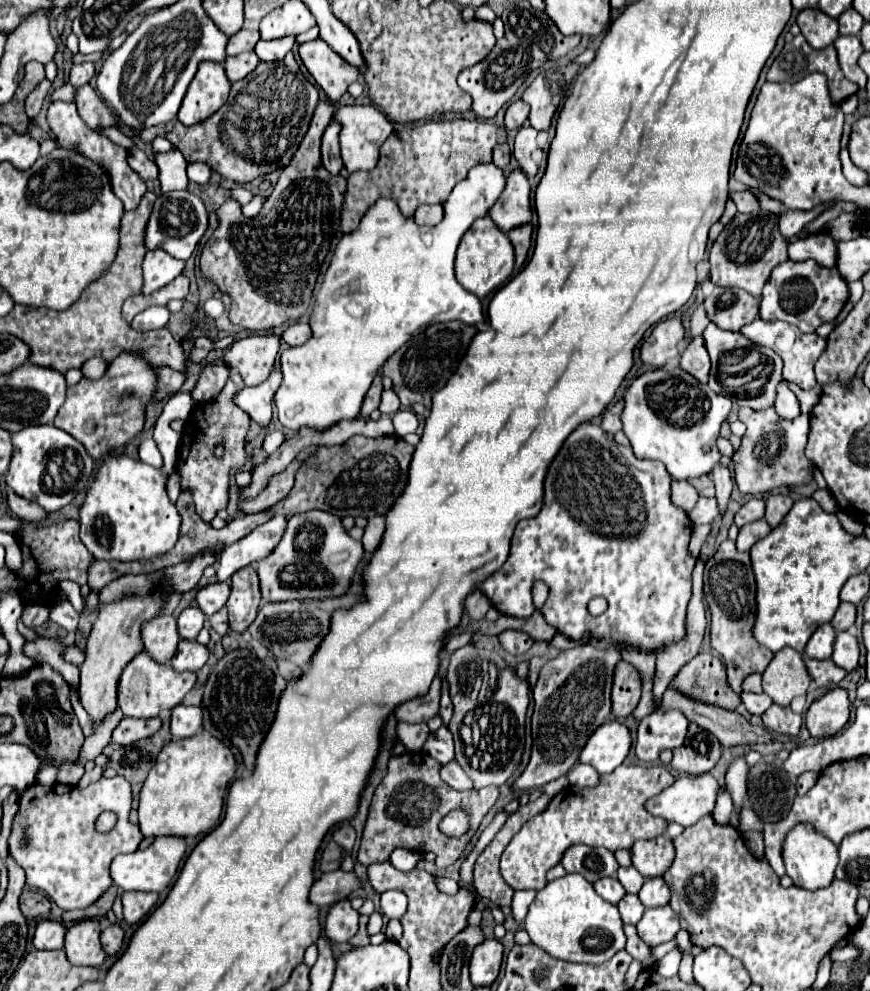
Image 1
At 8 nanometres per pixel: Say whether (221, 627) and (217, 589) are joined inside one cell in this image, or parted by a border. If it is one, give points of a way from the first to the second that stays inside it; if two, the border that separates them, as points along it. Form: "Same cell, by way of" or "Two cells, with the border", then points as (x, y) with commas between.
Two cells, with the border (207, 618), (219, 612), (221, 608), (226, 607)

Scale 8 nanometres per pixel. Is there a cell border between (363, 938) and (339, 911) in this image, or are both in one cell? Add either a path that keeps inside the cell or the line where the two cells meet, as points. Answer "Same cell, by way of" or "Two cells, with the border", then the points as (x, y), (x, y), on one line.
Two cells, with the border (348, 942), (357, 933), (358, 921), (360, 916)

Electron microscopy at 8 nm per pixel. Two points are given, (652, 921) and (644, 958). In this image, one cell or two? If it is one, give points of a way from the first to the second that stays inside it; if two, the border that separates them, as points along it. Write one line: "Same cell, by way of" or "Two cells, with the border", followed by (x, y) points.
Two cells, with the border (636, 925), (639, 938), (642, 938), (645, 944), (648, 944), (650, 947), (652, 947)

